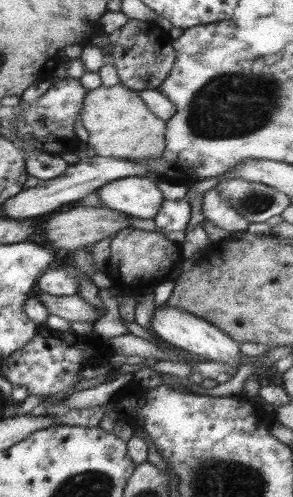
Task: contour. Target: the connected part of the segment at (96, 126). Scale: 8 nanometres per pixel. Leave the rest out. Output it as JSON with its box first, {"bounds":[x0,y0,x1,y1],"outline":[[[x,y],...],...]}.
{"bounds":[79,84,166,163],"outline":[[[114,84],[110,88],[100,85],[95,90],[90,90],[85,94],[79,118],[82,126],[88,134],[86,145],[92,149],[94,156],[102,156],[102,158],[122,158],[137,163],[145,163],[150,159],[160,158],[160,154],[164,151],[166,142],[165,122],[156,118],[144,102],[138,98],[138,91],[128,90],[122,84]]]}

